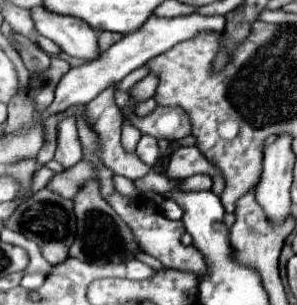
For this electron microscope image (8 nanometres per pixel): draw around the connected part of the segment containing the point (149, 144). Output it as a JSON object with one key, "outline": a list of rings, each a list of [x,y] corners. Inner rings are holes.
{"outline":[[[143,134],[141,140],[139,140],[139,144],[137,144],[137,156],[139,156],[145,164],[149,164],[149,166],[157,164],[157,160],[161,158],[157,140],[155,140],[153,136],[145,136],[145,134]]]}

